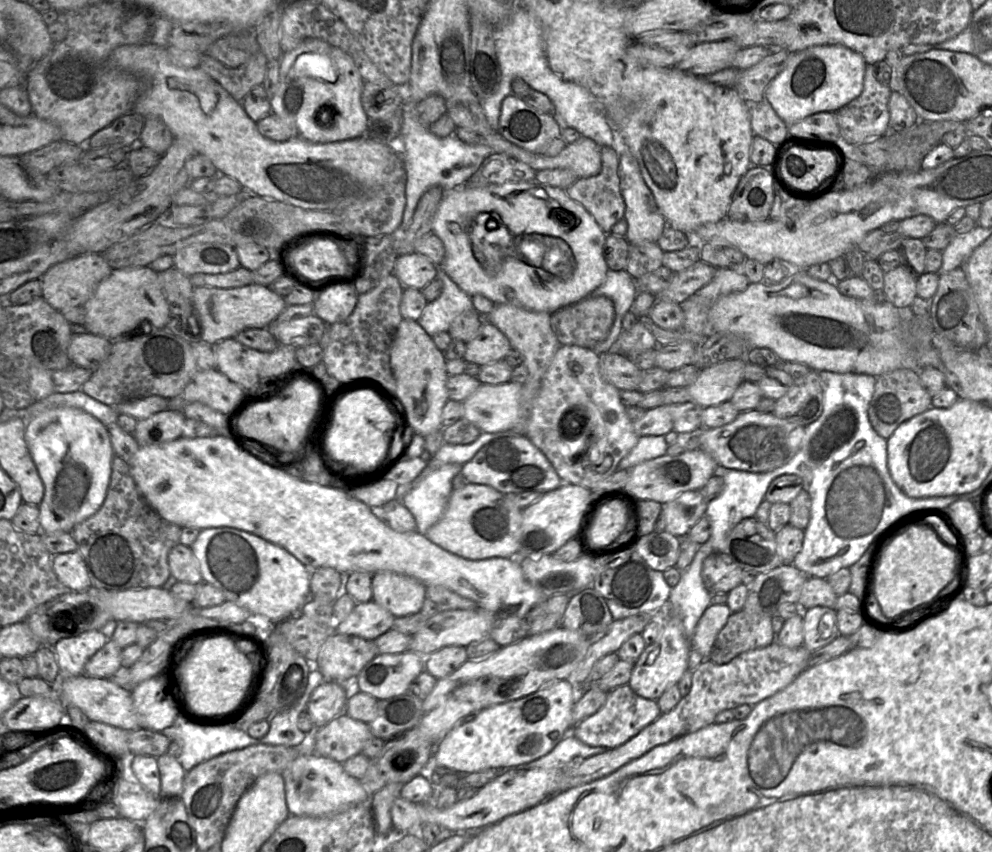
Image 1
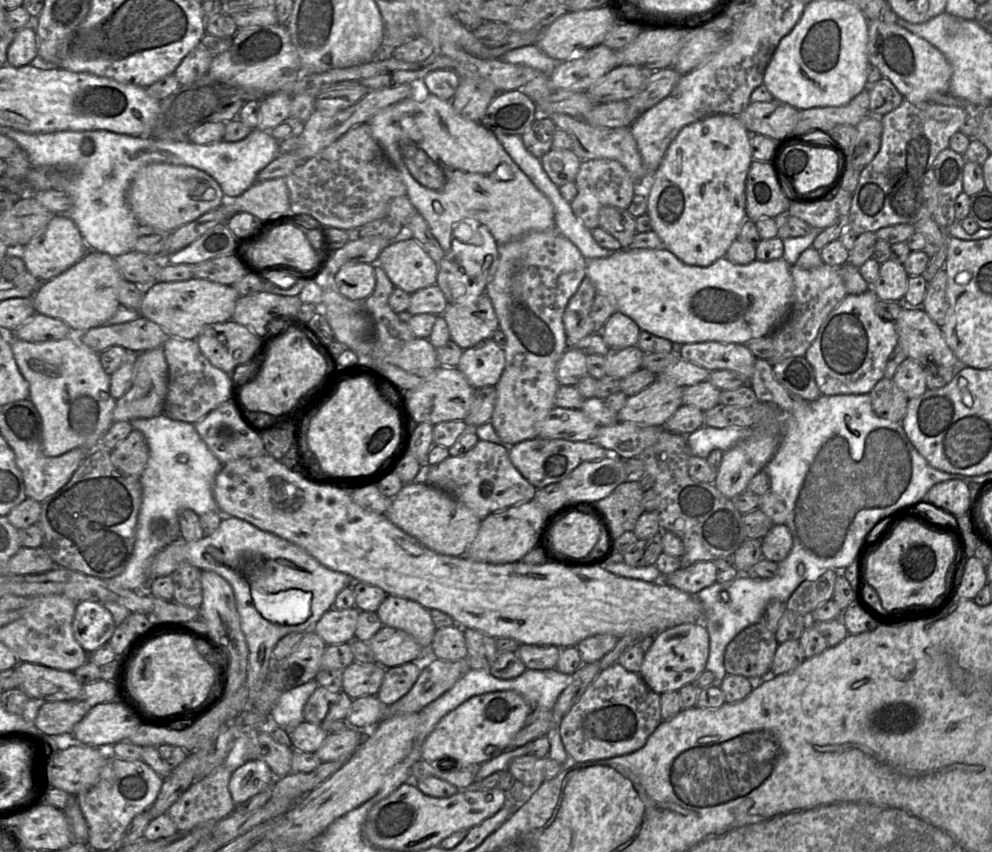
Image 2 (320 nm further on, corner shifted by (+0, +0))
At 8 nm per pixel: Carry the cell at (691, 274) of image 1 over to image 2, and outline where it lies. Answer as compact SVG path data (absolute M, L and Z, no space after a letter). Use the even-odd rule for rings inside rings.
M586 276L570 298L563 314L563 324L569 342L575 343L596 333L591 308L597 294L594 284Z

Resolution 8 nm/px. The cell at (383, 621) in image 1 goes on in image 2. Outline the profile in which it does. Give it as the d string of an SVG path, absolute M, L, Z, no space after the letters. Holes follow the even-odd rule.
M331 608L323 614L312 630L326 643L336 645L347 643L355 638L360 610Z

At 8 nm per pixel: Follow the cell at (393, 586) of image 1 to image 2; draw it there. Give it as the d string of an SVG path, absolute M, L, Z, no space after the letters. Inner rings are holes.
M388 595L378 607L376 613L383 626L397 628L412 635L425 650L429 650L430 659L430 646L437 628L428 609L416 601Z

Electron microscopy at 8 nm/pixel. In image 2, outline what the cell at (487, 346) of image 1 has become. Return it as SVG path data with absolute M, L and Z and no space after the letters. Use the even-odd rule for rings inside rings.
M486 293L473 304L448 305L443 317L451 340L463 350L492 339L499 329L497 315Z

